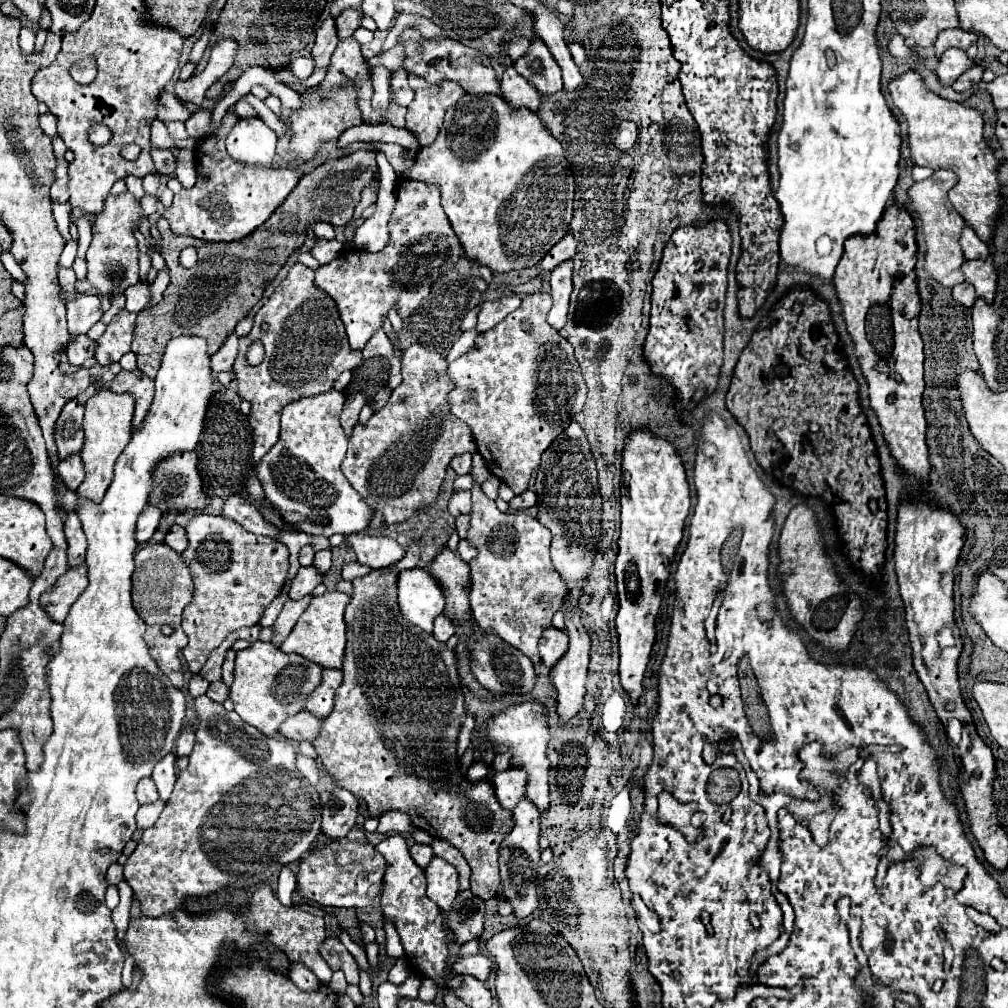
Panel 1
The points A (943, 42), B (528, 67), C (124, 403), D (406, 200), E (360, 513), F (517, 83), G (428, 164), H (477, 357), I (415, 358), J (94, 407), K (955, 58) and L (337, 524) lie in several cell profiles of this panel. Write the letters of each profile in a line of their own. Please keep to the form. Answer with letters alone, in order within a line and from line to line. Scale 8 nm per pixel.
A
B
C J
D
E L
F
G
H
I
K

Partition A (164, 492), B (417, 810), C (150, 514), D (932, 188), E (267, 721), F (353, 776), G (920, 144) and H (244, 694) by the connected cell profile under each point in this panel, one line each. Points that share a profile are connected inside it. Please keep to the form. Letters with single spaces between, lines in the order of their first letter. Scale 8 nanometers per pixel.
A
B F
C
D
E H
G

